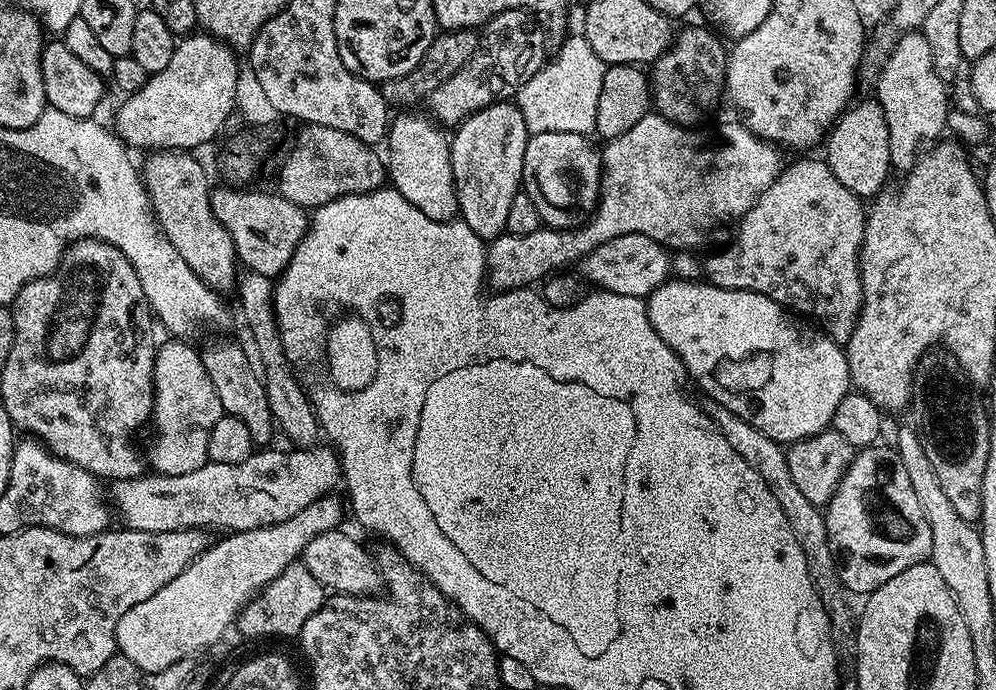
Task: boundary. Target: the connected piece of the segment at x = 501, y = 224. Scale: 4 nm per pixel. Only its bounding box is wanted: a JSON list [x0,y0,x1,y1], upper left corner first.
[451,102,529,242]

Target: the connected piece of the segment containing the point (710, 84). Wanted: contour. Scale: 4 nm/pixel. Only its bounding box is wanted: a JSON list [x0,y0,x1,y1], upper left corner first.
[650,27,729,126]

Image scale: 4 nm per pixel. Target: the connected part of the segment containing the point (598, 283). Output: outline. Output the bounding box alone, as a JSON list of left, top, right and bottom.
[578,234,673,298]

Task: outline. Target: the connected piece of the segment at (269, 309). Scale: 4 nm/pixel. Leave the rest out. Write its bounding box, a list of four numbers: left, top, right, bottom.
[235,271,321,448]

